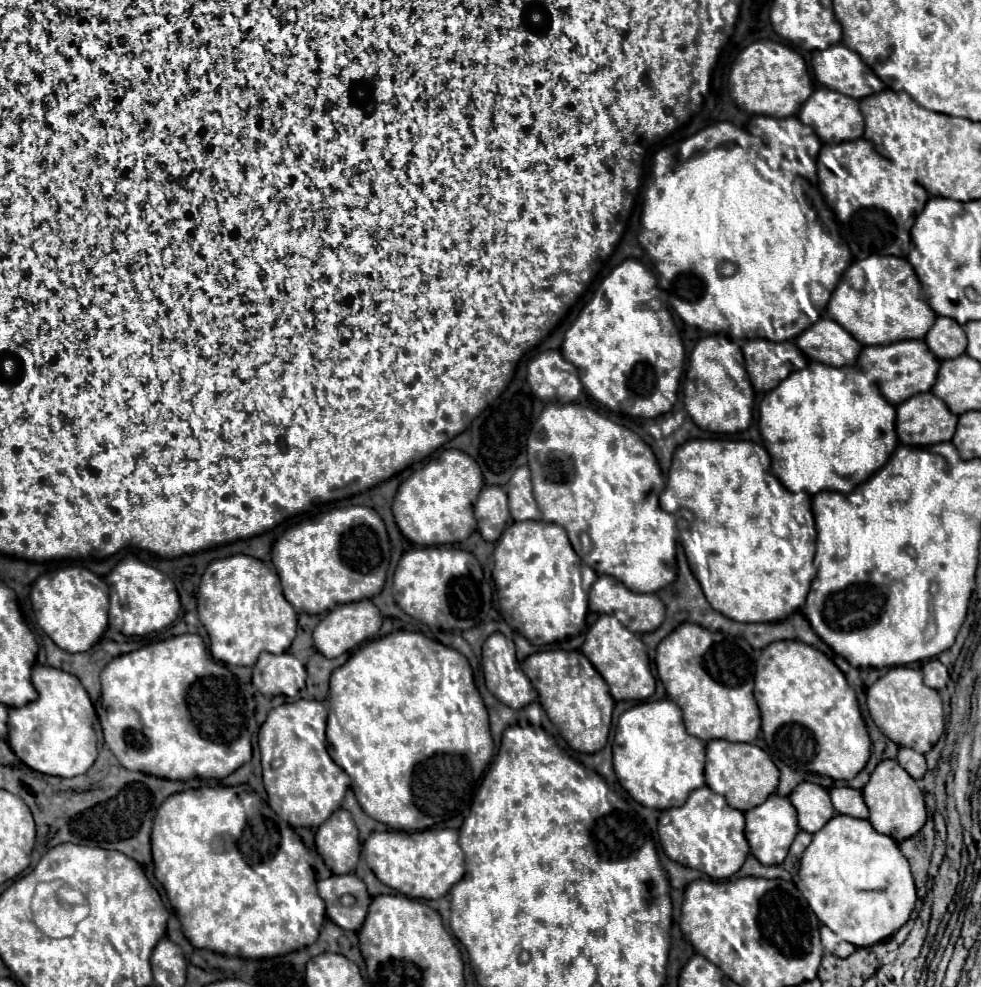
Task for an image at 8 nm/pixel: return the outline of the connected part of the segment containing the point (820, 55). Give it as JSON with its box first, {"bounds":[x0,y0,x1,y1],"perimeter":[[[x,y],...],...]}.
{"bounds":[812,44,884,100],"perimeter":[[[832,44],[826,50],[814,52],[812,68],[820,84],[856,100],[884,90],[882,80],[878,80],[878,76],[862,64],[862,58],[844,44]]]}

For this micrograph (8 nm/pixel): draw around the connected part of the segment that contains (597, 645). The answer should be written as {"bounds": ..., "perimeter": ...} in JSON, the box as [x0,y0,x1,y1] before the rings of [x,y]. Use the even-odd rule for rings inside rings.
{"bounds":[582,614,656,700],"perimeter":[[[602,614],[594,622],[594,626],[586,634],[582,652],[610,686],[612,700],[646,700],[654,694],[656,680],[650,672],[650,660],[644,642],[640,640],[638,634],[624,628],[614,616]]]}

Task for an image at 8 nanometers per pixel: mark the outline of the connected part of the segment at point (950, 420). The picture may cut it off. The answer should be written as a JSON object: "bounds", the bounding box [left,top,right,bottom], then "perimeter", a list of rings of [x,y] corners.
{"bounds":[896,392,958,446],"perimeter":[[[932,392],[912,396],[896,406],[896,432],[906,446],[932,446],[954,436],[958,418]]]}

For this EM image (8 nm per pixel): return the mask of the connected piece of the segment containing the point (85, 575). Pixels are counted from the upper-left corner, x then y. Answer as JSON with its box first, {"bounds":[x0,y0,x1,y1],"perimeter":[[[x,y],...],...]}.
{"bounds":[30,566,108,652],"perimeter":[[[68,566],[40,576],[30,592],[38,626],[66,652],[86,652],[108,626],[108,586],[86,568]]]}

